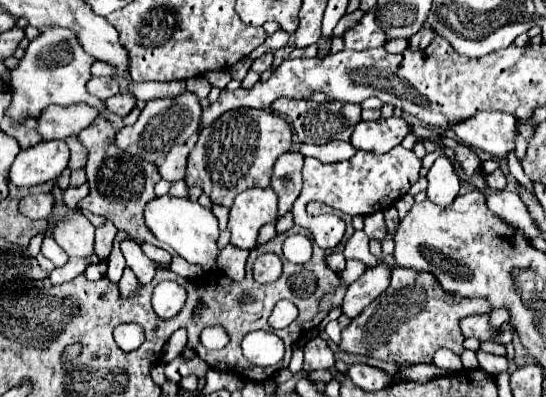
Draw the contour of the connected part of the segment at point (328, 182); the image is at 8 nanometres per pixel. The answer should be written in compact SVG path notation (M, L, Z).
M395 146L385 154L369 154L361 150L351 160L333 164L323 164L317 158L305 158L303 190L293 204L293 220L297 226L305 226L303 218L307 218L307 204L313 200L325 202L349 216L367 216L385 210L393 206L397 198L409 192L409 188L419 180L421 168L421 158L417 158L413 150L405 150L403 146Z

